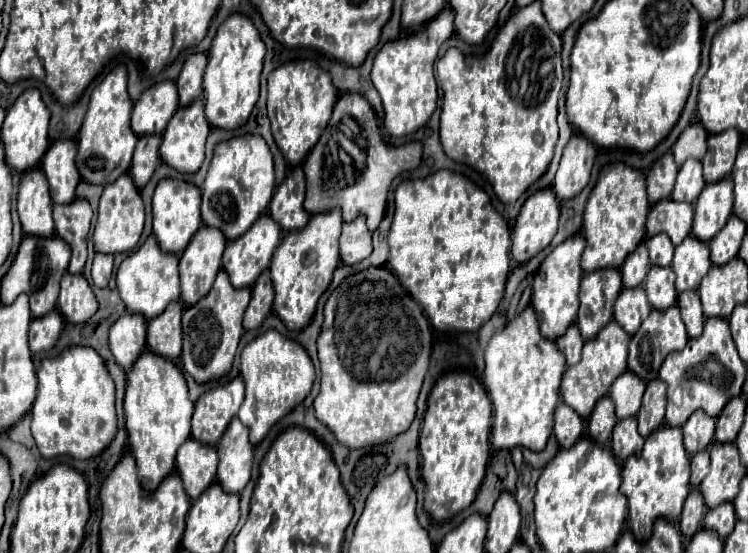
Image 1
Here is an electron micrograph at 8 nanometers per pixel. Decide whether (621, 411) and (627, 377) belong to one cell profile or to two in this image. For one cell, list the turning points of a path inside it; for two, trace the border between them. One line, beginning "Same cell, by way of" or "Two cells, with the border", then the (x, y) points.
Same cell, by way of (623, 394)

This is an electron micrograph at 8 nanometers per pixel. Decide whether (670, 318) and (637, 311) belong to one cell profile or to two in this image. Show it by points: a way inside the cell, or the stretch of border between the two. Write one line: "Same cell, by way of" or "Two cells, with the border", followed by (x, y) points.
Two cells, with the border (631, 335), (634, 335), (638, 331), (638, 328), (640, 328), (642, 322), (644, 322), (644, 320), (650, 315), (650, 312), (653, 309)

